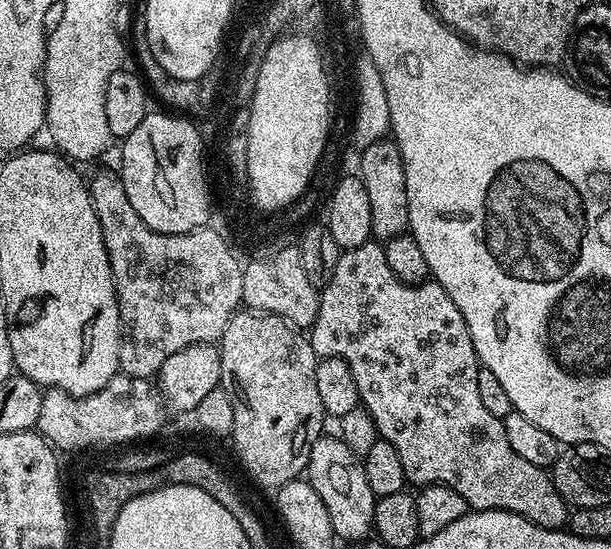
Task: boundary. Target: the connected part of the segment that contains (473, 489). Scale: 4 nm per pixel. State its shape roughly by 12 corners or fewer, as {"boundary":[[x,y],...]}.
{"boundary":[[373,239],[309,330],[411,486],[545,529],[568,506],[516,455],[437,281]]}

